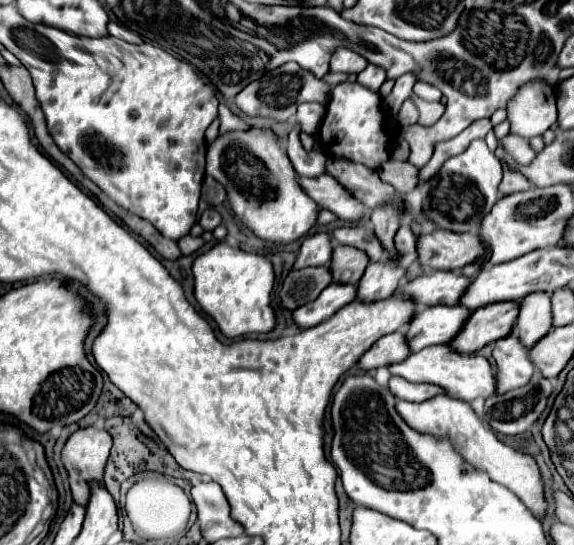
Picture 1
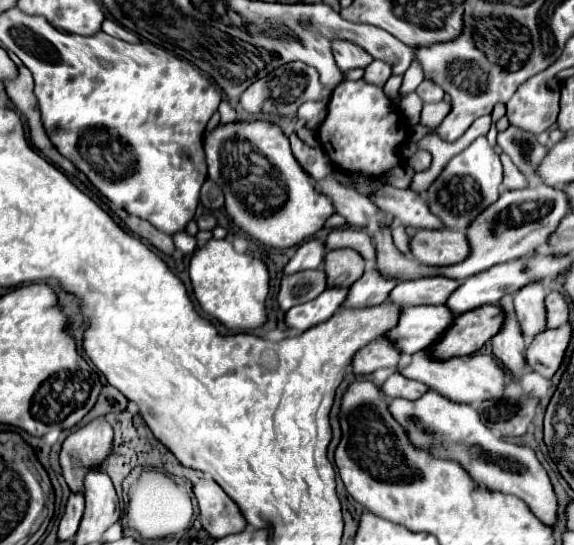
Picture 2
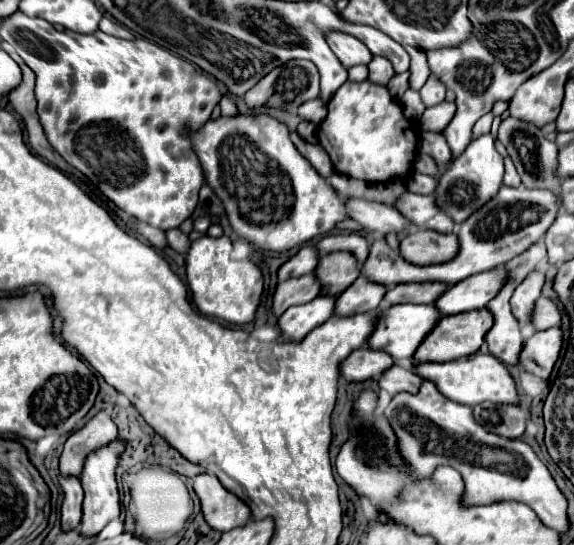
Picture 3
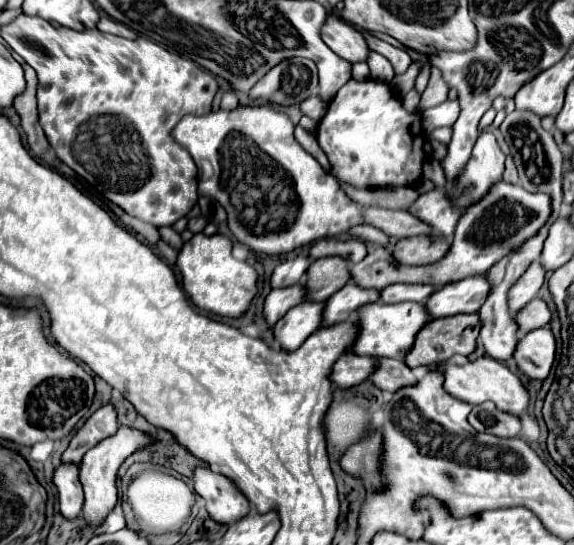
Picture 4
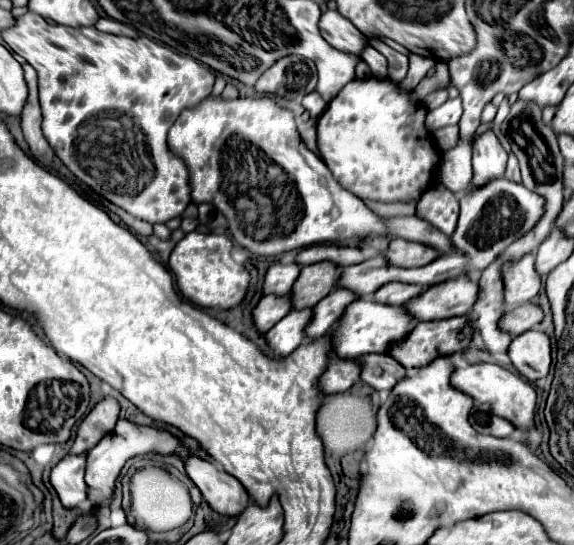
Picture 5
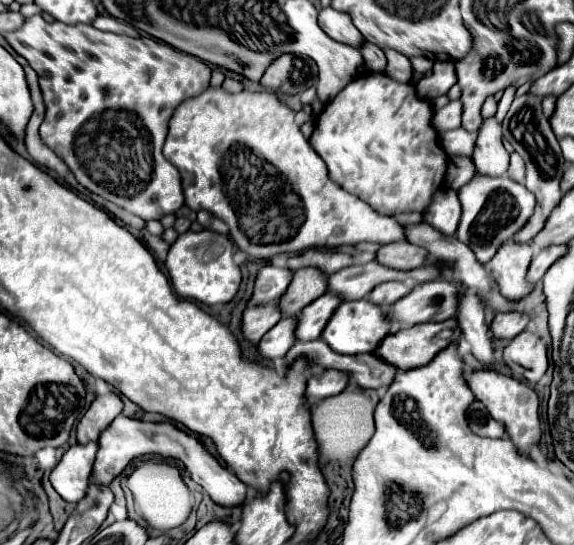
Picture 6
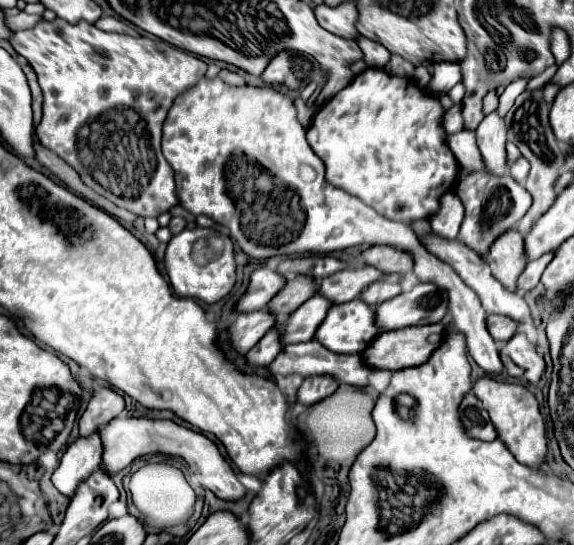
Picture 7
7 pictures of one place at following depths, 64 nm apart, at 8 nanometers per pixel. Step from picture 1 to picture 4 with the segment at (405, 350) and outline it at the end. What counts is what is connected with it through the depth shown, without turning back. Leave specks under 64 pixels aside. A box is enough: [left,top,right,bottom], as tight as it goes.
[332,352,378,388]

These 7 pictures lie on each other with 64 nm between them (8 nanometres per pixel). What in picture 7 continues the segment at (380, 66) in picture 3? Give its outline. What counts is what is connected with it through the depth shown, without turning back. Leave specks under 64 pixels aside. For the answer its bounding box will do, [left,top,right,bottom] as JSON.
[358,36,390,68]

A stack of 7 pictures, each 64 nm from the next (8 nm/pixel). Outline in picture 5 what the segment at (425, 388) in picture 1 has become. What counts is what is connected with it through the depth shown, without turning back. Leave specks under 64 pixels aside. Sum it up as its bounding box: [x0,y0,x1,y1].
[358,354,406,392]

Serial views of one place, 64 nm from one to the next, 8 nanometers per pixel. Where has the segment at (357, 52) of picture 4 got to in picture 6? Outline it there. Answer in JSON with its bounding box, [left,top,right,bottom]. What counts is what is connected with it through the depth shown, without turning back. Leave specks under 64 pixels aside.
[318,8,364,48]

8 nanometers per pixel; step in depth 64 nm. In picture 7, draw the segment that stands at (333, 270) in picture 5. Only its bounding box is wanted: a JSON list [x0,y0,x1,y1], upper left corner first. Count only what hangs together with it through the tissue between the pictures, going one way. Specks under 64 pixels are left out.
[268,276,316,322]

